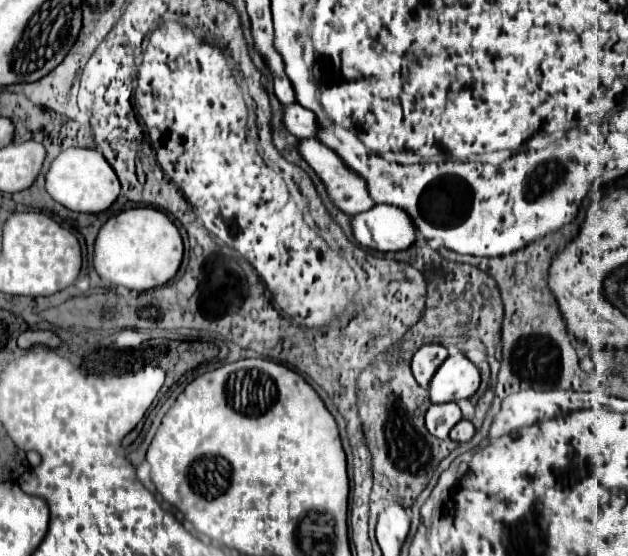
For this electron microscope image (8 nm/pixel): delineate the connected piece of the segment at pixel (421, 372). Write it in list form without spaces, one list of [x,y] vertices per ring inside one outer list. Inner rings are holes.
[[[423,345],[413,355],[413,375],[421,387],[429,387],[431,375],[439,369],[439,365],[447,359],[447,349],[443,345]]]

